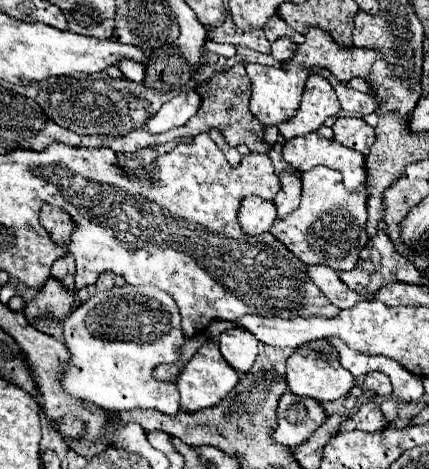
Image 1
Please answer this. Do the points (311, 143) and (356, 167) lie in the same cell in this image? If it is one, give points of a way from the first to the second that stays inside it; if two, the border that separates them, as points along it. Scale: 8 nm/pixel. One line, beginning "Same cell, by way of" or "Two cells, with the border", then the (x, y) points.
Same cell, by way of (337, 151), (355, 161)

